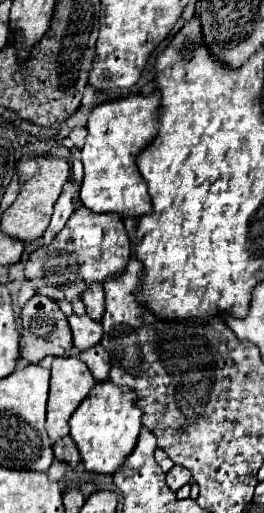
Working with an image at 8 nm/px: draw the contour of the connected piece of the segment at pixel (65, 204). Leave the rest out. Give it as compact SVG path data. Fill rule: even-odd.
M70 179L66 185L64 185L64 191L62 195L58 197L56 205L54 205L54 215L52 215L52 221L42 237L42 245L48 247L52 243L52 239L56 237L56 233L60 233L60 229L64 229L68 217L72 215L72 197L74 197L74 191L76 191L76 183Z

